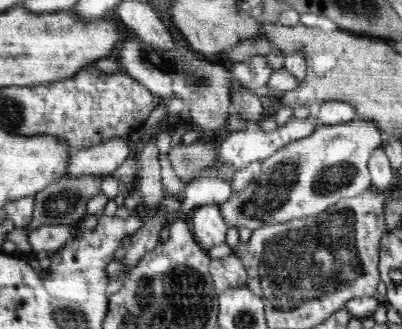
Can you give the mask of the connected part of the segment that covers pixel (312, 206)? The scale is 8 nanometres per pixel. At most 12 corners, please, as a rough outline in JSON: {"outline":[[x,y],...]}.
{"outline":[[378,123],[322,125],[218,203],[228,227],[309,222],[372,186]]}

